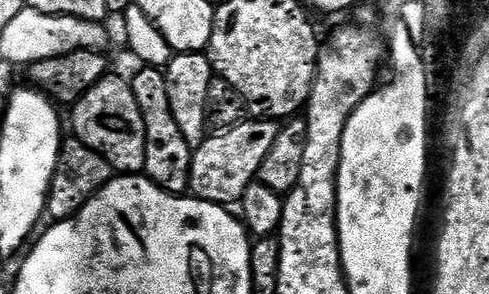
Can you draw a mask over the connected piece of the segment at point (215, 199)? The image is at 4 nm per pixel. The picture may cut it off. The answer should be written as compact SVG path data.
M249 117L234 127L210 134L203 145L196 147L189 170L189 191L196 198L222 205L240 204L247 185L255 182L263 157L271 150L279 127L274 120Z

